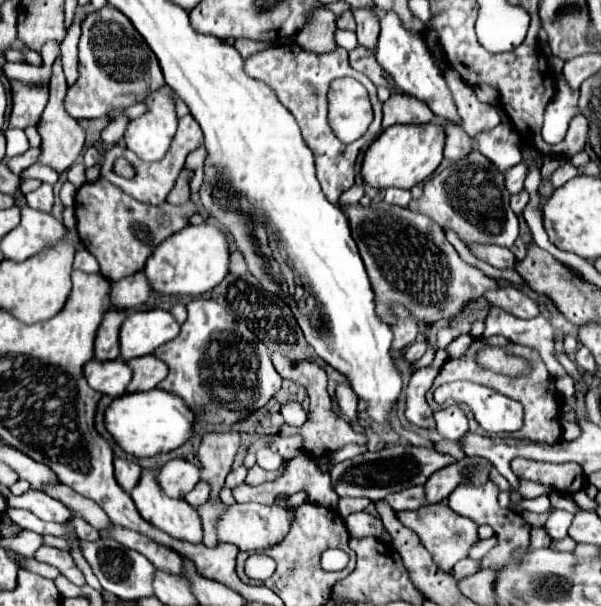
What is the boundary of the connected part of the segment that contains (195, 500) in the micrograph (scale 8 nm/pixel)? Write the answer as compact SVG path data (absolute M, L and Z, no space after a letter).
M200 481L186 497L184 497L192 507L200 507L202 503L206 503L206 499L210 499L210 485L206 481Z

